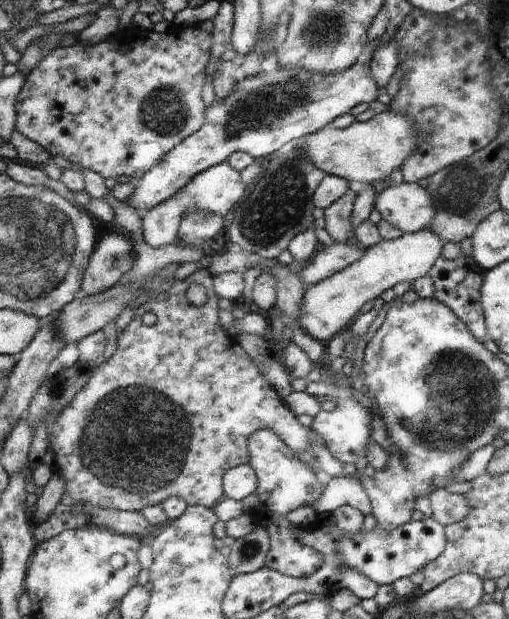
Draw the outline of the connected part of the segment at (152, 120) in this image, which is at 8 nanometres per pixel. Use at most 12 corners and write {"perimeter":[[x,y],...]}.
{"perimeter":[[213,32],[116,35],[26,77],[17,129],[144,178],[204,128]]}

